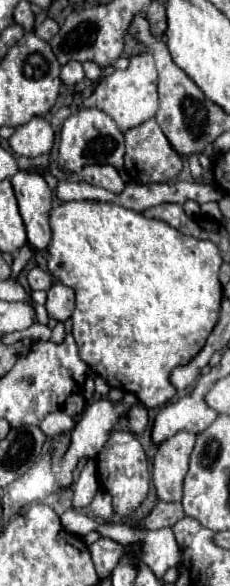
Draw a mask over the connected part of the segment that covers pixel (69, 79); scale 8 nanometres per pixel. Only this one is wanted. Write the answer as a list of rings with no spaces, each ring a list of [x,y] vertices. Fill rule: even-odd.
[[[68,62],[62,72],[60,72],[60,80],[68,86],[74,86],[78,82],[84,80],[84,70],[82,70],[82,64],[80,62]]]

